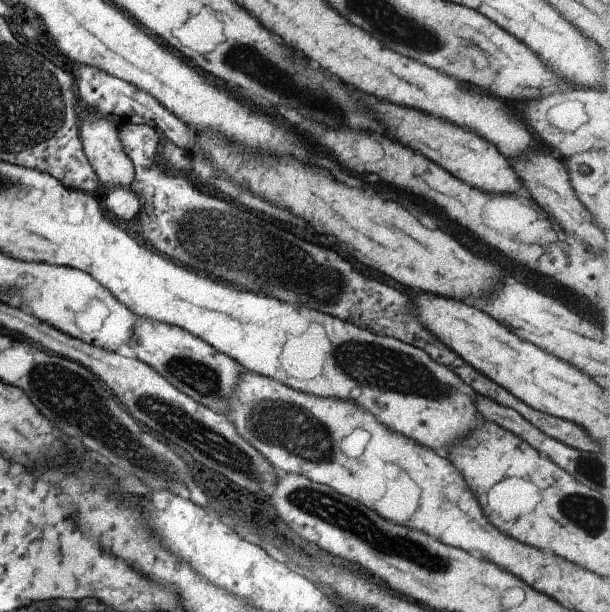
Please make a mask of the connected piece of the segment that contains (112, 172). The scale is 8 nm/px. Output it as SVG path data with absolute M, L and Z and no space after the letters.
M98 111L88 114L80 126L80 140L84 154L90 161L93 171L100 181L101 193L105 194L118 187L129 187L133 181L134 168L130 157L125 153L118 132L120 128L111 120L106 120Z

